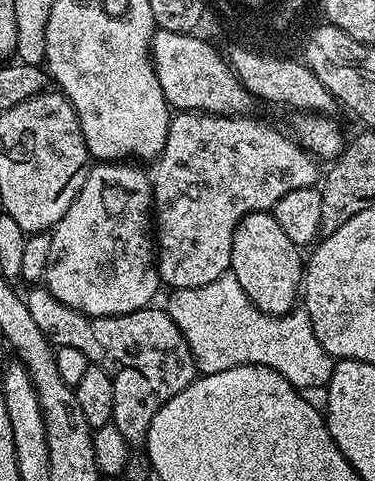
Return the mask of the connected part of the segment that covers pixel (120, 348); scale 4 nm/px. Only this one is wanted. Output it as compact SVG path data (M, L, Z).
M33 287L30 293L24 294L27 303L27 311L35 318L39 331L48 339L50 345L56 347L76 347L83 351L91 365L101 365L107 375L111 375L115 387L115 407L113 408L112 423L123 435L128 443L144 442L147 431L151 427L151 419L179 391L183 391L198 376L197 364L191 355L191 347L187 347L187 339L179 331L171 319L171 315L164 308L146 307L137 309L133 313L124 313L118 317L88 317L87 314L79 312L78 309L67 307L67 303L59 303L55 295L44 287Z

